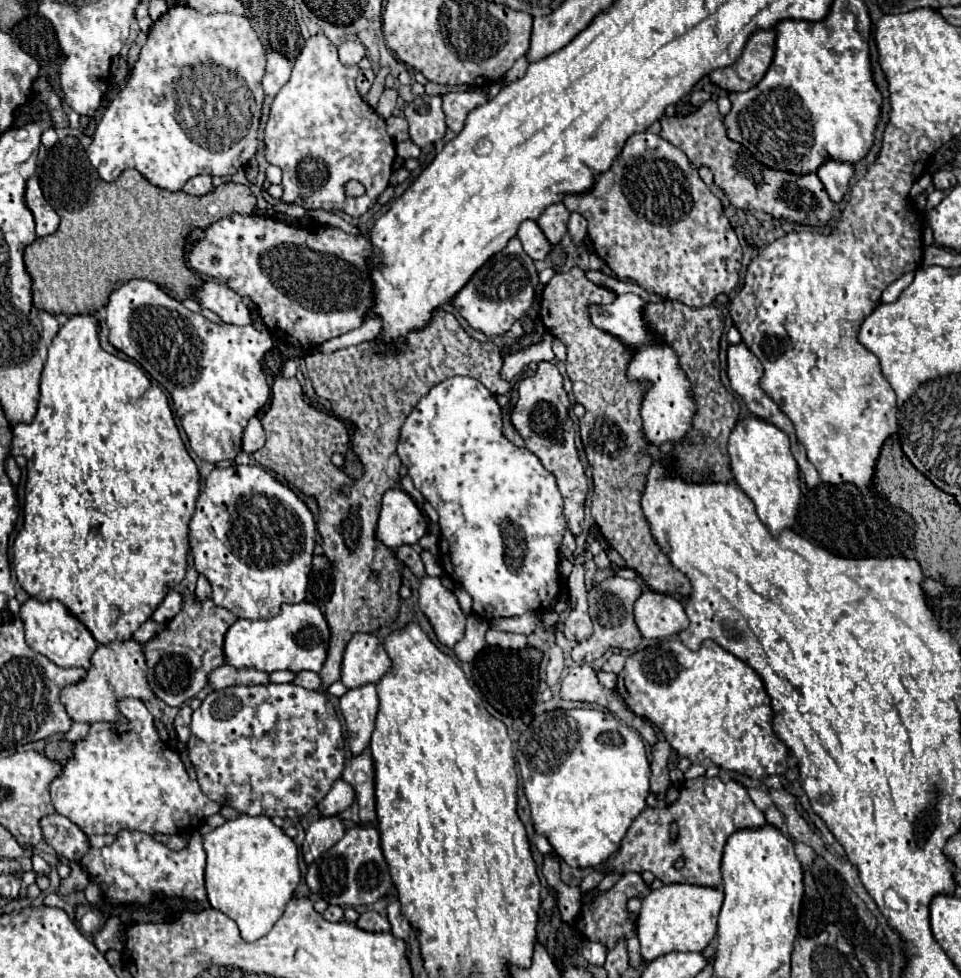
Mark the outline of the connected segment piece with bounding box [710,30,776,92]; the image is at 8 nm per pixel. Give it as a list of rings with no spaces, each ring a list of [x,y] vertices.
[[[774,30],[754,32],[748,38],[742,56],[732,66],[714,70],[710,74],[710,80],[728,92],[744,92],[754,88],[762,80],[772,62],[774,40],[776,40]]]

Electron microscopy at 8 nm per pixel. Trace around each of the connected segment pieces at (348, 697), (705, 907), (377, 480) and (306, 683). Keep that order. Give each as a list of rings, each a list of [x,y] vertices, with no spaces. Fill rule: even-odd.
[[[364,684],[360,688],[348,690],[340,698],[340,710],[346,720],[350,750],[354,756],[360,756],[370,744],[378,714],[378,696],[374,684]]]
[[[666,884],[642,900],[638,914],[638,940],[646,962],[670,952],[702,952],[716,936],[716,918],[724,900],[720,888],[696,884]]]
[[[436,310],[430,326],[422,332],[410,332],[404,352],[384,356],[380,350],[382,344],[370,340],[332,354],[316,352],[306,356],[312,386],[320,398],[330,400],[336,418],[306,404],[296,378],[276,378],[270,408],[262,416],[266,444],[258,450],[258,458],[254,456],[268,472],[290,482],[304,496],[316,498],[320,508],[318,532],[322,536],[322,550],[334,566],[334,592],[324,610],[330,626],[330,646],[320,670],[322,692],[340,680],[342,654],[350,636],[390,624],[400,606],[398,568],[402,564],[388,548],[374,540],[374,530],[384,493],[400,480],[396,442],[404,420],[432,386],[458,374],[482,380],[492,394],[508,394],[510,390],[510,382],[500,376],[500,348],[466,334],[454,314],[444,310]],[[350,442],[364,464],[364,476],[358,480],[348,478],[330,460],[334,453],[345,455]]]
[[[298,672],[294,676],[294,684],[306,690],[320,690],[320,676],[316,672]]]

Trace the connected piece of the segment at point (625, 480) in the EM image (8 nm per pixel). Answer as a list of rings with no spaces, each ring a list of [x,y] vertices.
[[[572,268],[564,274],[552,276],[544,288],[540,310],[546,330],[562,340],[568,350],[566,372],[574,388],[574,398],[586,408],[586,414],[580,420],[580,438],[594,478],[590,512],[608,544],[626,560],[626,568],[636,570],[654,592],[688,596],[692,592],[688,578],[670,566],[668,558],[652,540],[640,508],[646,472],[650,464],[660,458],[658,448],[648,444],[642,436],[640,402],[646,384],[630,382],[626,378],[626,366],[632,352],[614,336],[594,328],[588,320],[588,304],[608,304],[612,300],[614,292],[586,280],[584,270]]]

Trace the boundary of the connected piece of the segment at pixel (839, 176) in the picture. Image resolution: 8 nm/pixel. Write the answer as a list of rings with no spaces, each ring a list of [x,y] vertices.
[[[826,160],[826,162],[818,168],[818,178],[822,180],[822,184],[824,184],[828,196],[830,196],[834,202],[840,202],[840,200],[842,200],[850,176],[852,176],[852,166],[846,164],[846,162]]]

